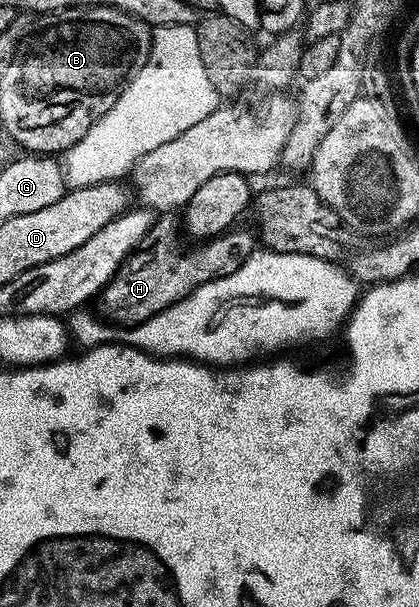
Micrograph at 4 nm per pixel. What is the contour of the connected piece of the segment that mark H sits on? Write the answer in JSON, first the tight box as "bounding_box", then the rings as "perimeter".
{"bounding_box":[97,211,256,326],"perimeter":[[[163,211],[153,221],[136,252],[136,256],[146,261],[143,264],[124,263],[97,297],[101,319],[114,326],[143,324],[185,296],[191,296],[201,284],[236,274],[236,270],[240,270],[240,266],[244,266],[246,259],[256,251],[255,233],[253,236],[240,226],[213,239],[191,243],[191,248],[178,237],[178,232],[180,234],[180,220],[173,211]]]}

